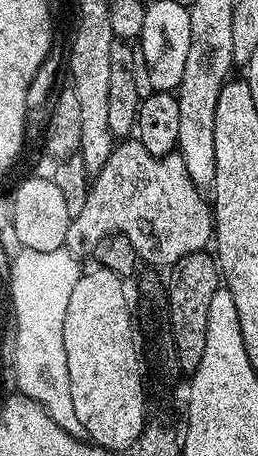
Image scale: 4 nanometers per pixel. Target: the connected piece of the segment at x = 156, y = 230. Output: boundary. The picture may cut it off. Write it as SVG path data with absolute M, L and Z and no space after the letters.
M127 138L116 143L111 149L105 166L94 173L87 190L87 201L81 214L72 216L69 230L65 234L65 247L75 257L90 257L101 238L121 233L129 242L133 242L133 250L140 261L156 264L166 269L168 266L185 258L185 254L204 251L212 243L215 231L215 218L210 203L203 201L204 193L192 180L187 179L185 162L177 154L169 156L151 156L145 146L141 146L138 138Z

